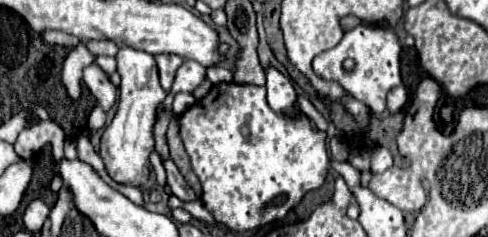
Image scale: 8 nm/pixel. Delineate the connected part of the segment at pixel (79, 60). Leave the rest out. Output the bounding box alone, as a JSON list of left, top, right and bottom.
[63,42,95,98]

